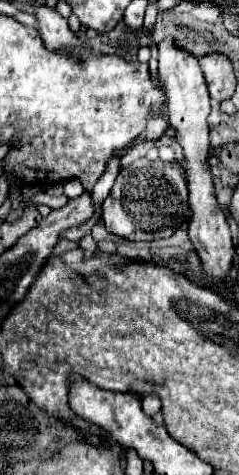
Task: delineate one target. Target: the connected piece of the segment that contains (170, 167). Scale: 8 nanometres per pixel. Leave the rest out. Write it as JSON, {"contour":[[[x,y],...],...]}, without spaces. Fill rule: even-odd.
{"contour":[[[140,160],[122,168],[108,198],[102,204],[102,220],[106,230],[128,240],[160,240],[170,238],[186,220],[188,182],[178,162]]]}

